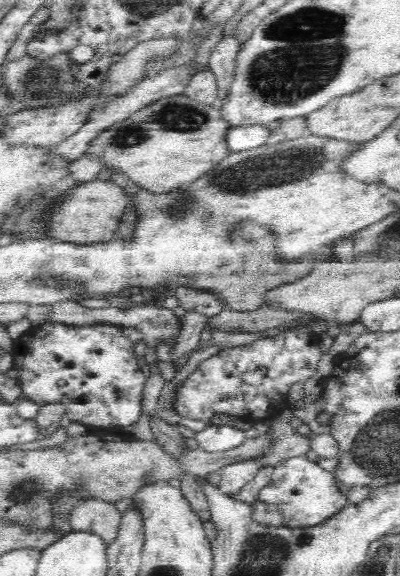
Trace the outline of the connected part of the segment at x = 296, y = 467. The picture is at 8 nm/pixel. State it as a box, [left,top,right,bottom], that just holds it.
[258,454,348,529]

